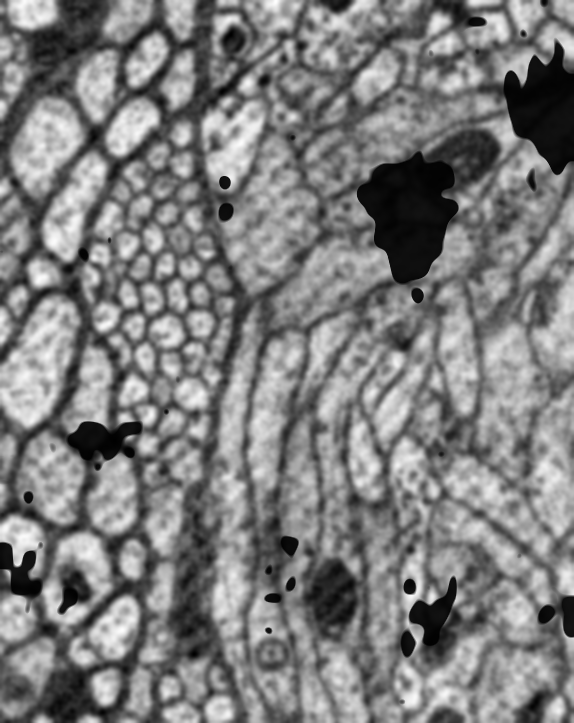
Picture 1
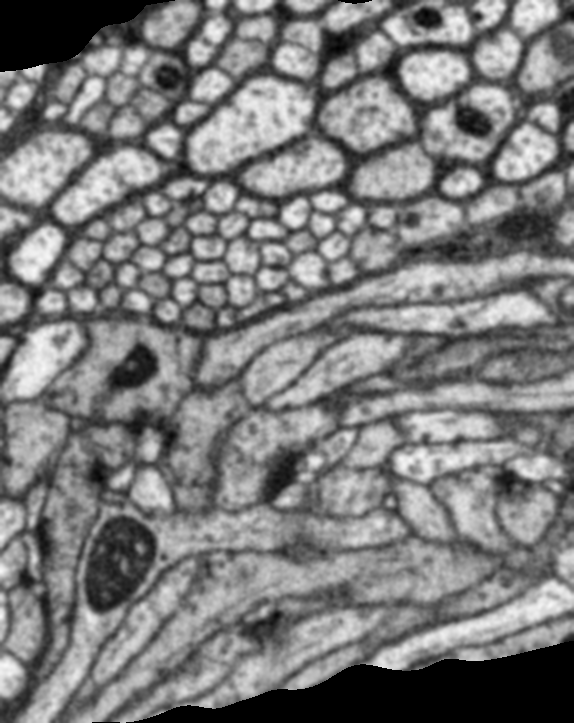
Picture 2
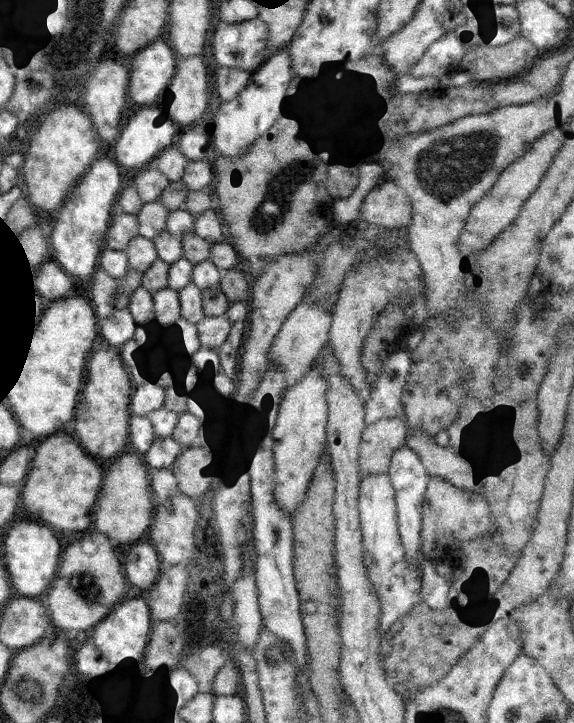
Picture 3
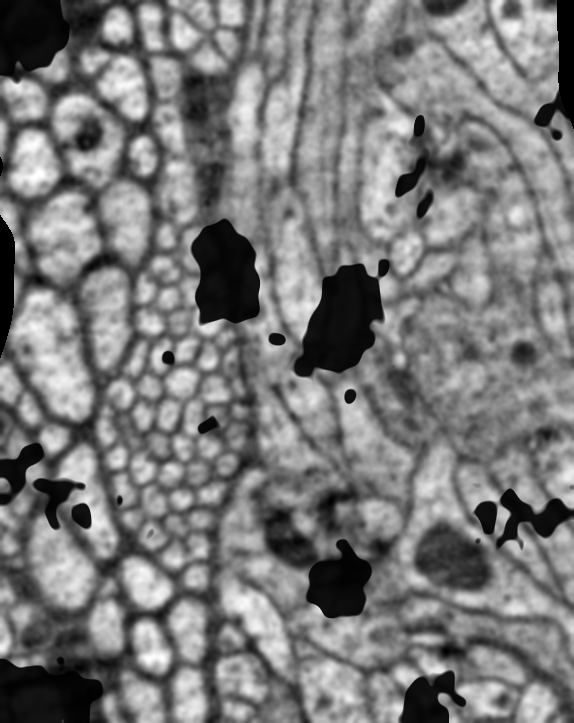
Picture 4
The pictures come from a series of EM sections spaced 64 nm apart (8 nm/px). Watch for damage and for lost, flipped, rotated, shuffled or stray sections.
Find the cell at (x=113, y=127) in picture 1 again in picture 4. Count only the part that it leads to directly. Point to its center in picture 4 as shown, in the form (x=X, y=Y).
(x=147, y=584)

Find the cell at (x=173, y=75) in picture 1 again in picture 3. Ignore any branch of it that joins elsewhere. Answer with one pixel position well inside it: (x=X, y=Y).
(x=186, y=100)

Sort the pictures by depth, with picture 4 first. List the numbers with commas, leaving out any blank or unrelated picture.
4, 3, 2, 1

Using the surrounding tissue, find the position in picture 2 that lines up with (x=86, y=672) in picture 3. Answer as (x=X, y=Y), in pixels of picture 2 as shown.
(x=559, y=112)

